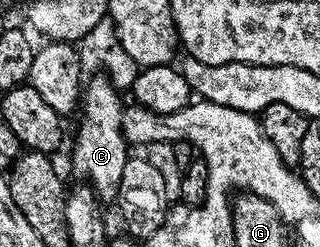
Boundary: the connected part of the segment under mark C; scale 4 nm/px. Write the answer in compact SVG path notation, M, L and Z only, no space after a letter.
M105 74L94 75L88 82L89 86L84 87L81 98L81 110L83 108L83 120L75 138L75 146L73 148L73 156L71 164L74 172L79 176L78 179L86 180L94 188L96 195L100 199L111 200L116 199L119 195L121 177L125 169L126 162L130 159L129 143L126 141L122 130L122 116L124 111L124 101L121 102L120 91L114 87L112 81Z

